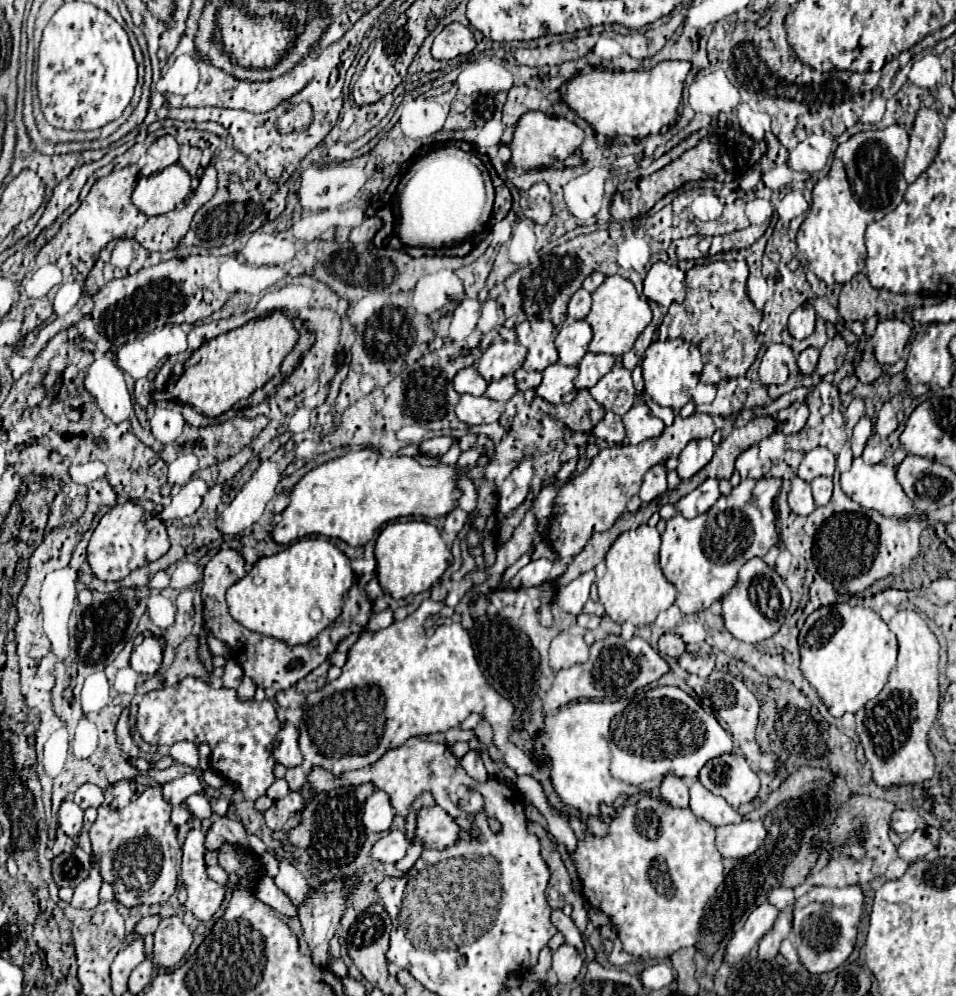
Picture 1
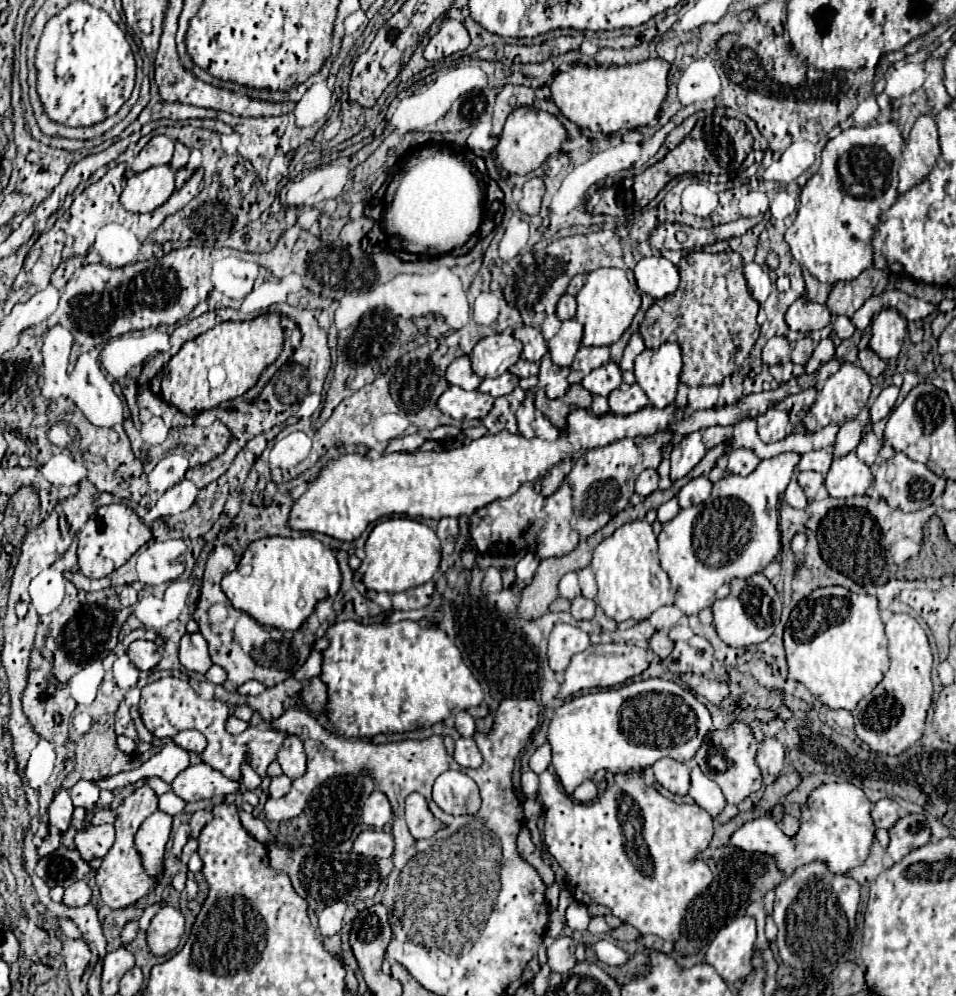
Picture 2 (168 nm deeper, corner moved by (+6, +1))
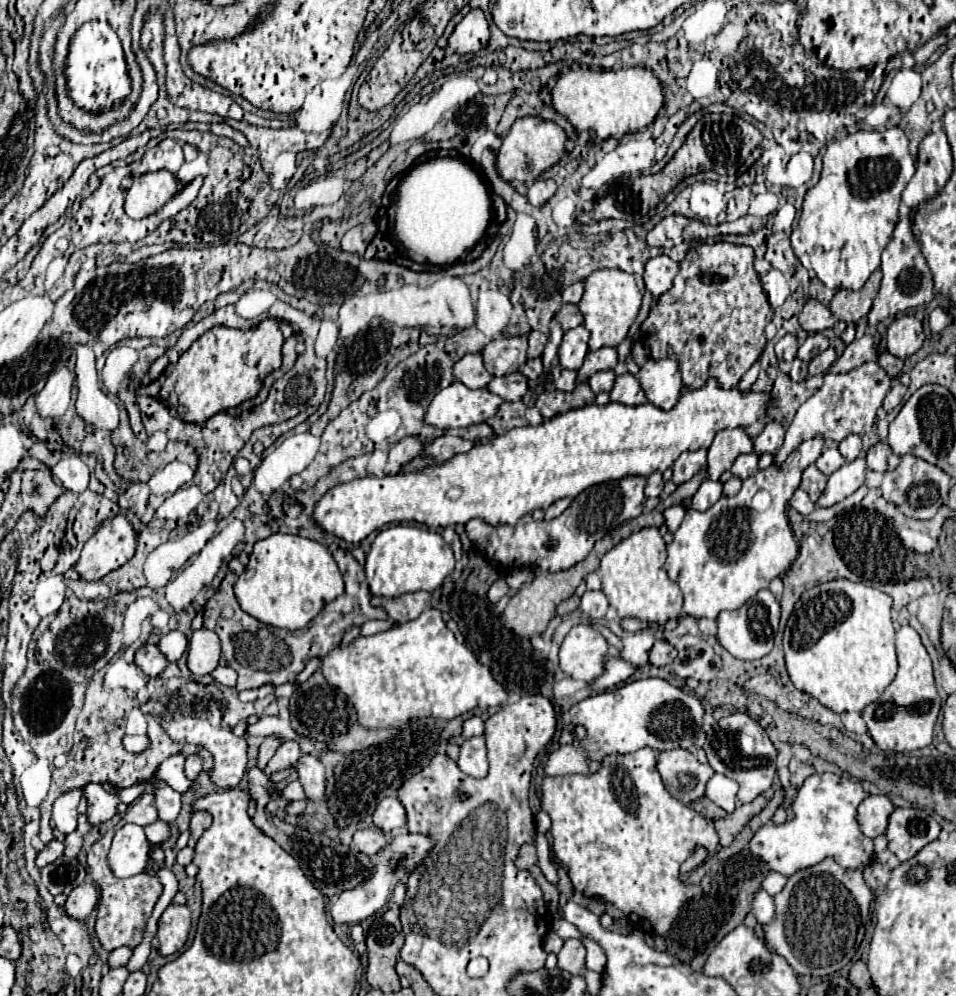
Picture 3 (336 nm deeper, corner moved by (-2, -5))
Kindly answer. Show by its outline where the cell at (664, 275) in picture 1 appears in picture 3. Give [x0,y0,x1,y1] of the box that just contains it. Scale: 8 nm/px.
[644,255,678,297]

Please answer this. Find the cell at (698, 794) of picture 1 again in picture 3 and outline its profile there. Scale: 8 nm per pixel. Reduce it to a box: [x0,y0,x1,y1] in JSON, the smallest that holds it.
[706,773,738,813]

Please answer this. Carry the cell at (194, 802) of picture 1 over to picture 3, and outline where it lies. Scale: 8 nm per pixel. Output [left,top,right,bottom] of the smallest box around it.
[154,779,180,823]

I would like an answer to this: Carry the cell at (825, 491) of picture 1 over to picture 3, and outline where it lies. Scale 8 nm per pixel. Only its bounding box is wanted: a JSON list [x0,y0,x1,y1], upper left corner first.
[800,465,826,501]

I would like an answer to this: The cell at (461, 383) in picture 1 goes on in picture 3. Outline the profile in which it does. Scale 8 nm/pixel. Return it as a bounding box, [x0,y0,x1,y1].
[454,353,492,389]

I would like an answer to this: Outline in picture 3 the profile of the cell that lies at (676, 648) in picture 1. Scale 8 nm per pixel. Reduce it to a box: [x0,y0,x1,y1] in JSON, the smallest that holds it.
[650,639,676,667]

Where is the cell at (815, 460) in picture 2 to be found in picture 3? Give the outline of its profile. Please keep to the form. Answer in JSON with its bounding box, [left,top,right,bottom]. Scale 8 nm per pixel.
[816,445,846,475]

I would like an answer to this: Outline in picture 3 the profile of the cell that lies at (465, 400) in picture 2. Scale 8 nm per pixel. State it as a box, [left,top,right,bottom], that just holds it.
[424,381,504,431]

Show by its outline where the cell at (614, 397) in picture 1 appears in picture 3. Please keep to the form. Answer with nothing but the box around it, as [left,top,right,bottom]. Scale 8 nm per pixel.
[588,371,614,393]

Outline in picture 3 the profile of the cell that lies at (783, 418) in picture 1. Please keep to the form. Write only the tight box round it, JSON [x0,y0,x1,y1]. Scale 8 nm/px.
[754,421,784,455]

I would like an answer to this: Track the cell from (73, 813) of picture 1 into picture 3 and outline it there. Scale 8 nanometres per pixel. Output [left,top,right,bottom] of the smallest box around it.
[52,789,82,833]

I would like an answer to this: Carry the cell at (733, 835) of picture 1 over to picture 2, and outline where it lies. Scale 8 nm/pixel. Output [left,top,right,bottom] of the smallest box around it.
[730,783,874,877]

